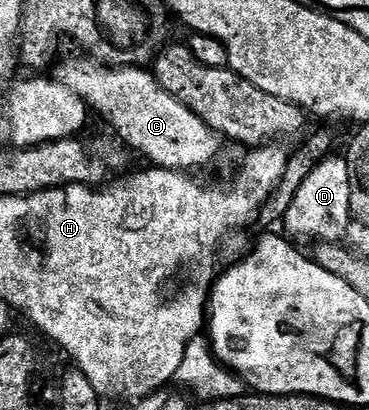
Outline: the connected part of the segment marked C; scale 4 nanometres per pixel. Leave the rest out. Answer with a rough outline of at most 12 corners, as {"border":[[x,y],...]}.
{"border":[[70,57],[57,80],[155,168],[192,171],[223,138],[142,67]]}

